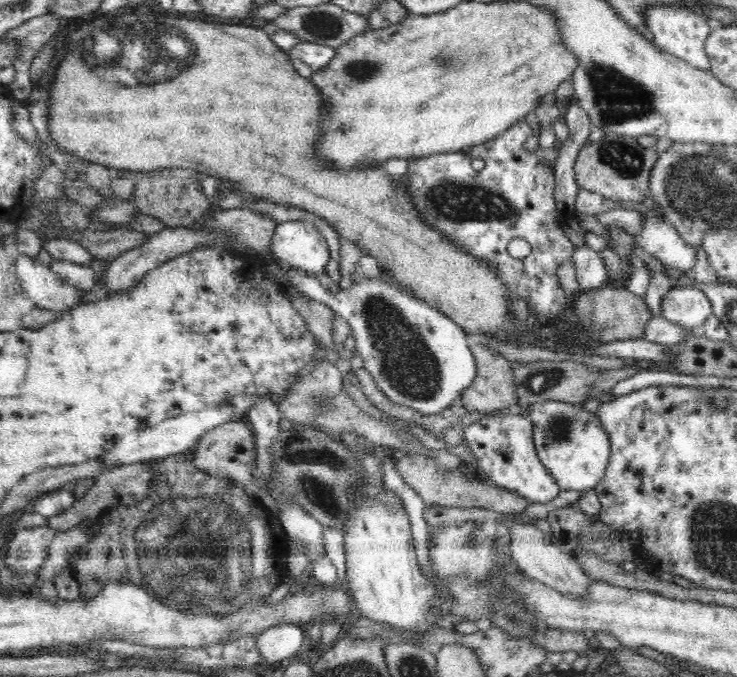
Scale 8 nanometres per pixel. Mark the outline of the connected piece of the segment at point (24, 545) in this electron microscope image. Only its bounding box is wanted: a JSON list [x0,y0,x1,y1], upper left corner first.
[6,526,58,573]

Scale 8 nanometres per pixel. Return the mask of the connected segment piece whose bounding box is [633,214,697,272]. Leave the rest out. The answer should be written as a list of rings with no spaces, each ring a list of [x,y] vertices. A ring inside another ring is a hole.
[[[645,214],[642,232],[633,236],[636,244],[648,254],[656,257],[668,268],[688,271],[693,269],[697,251],[682,241],[671,223],[664,217]]]

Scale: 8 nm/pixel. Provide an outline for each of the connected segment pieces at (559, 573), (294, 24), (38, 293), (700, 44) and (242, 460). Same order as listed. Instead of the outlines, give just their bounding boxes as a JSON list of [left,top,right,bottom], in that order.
[[505,517,594,599],[273,2,367,49],[16,255,85,312],[643,5,713,71],[192,420,279,518]]

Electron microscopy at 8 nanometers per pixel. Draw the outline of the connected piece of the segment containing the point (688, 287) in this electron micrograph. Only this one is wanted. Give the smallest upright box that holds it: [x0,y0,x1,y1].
[660,282,712,330]

